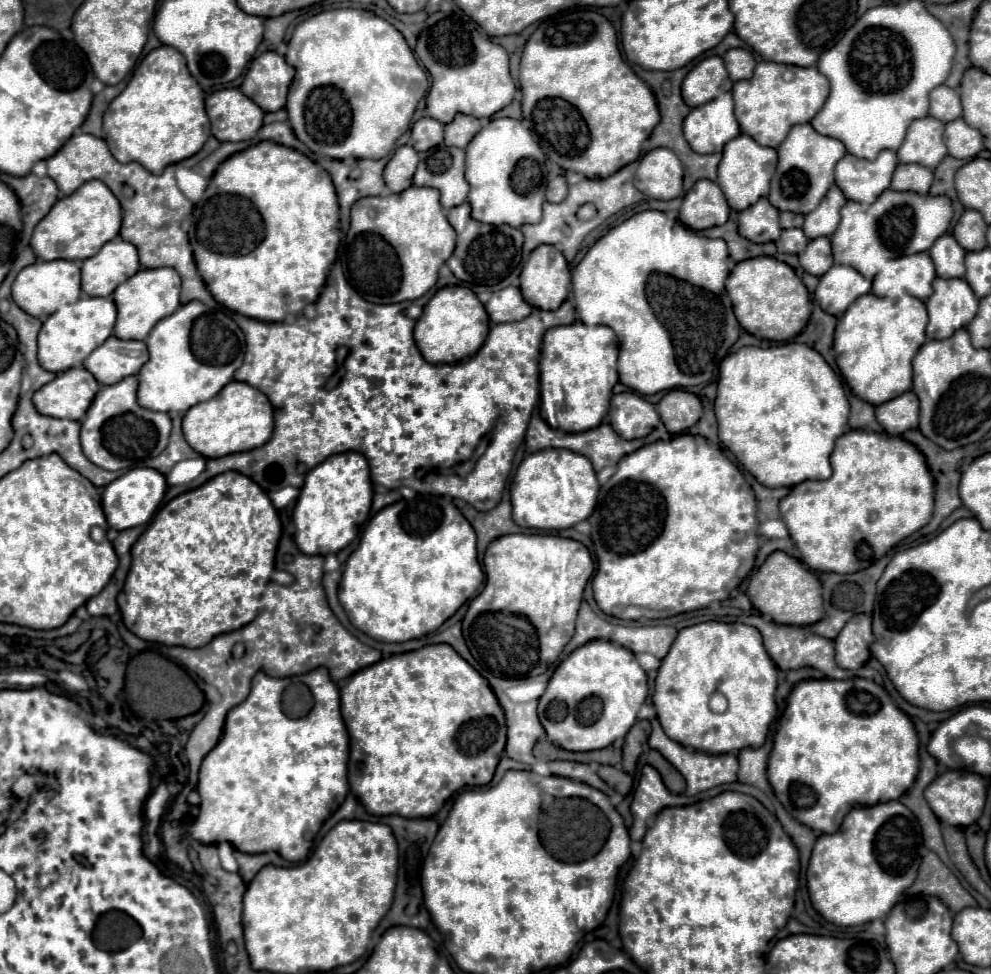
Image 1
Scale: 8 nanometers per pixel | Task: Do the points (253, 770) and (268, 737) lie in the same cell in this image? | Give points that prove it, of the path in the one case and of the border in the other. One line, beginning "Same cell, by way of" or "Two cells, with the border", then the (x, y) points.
Same cell, by way of (259, 745)

